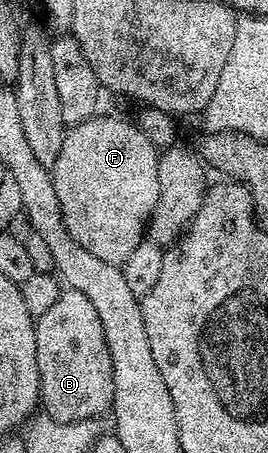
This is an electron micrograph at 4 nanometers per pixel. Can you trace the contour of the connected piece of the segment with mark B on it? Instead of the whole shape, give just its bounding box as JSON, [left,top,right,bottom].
[35,289,113,423]

